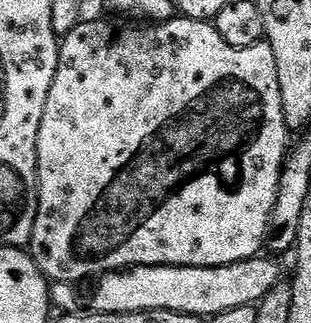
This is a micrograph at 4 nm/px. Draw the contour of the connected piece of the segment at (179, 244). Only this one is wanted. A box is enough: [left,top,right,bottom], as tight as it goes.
[30,18,290,282]

